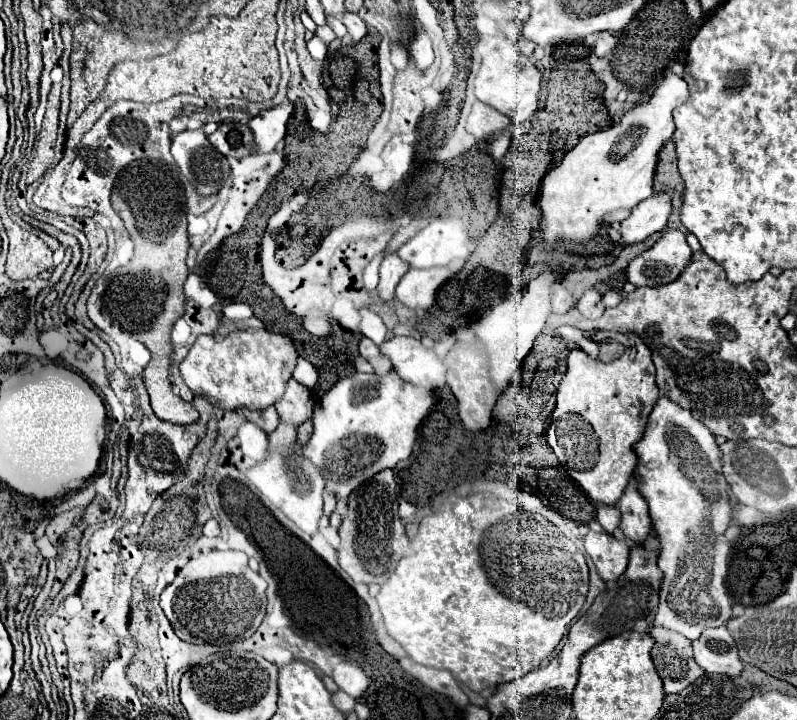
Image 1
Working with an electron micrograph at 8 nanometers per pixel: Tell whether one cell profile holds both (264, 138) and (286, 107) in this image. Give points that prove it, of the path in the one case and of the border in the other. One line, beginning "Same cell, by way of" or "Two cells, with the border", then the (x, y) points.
Same cell, by way of (272, 123)

